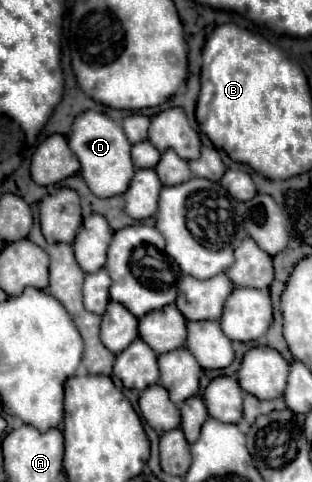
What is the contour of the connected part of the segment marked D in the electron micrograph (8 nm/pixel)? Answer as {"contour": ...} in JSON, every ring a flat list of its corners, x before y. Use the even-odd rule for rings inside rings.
{"contour":[[87,110,73,120,71,132,67,134,67,142,69,142,69,148,77,154,79,162,81,162,79,174,83,176,89,190,97,198,119,196,127,190,127,186,135,174,135,166,133,166,131,154,129,154,131,142,125,138,125,132,121,130,119,122,111,120,109,116,105,116,101,112]]}

